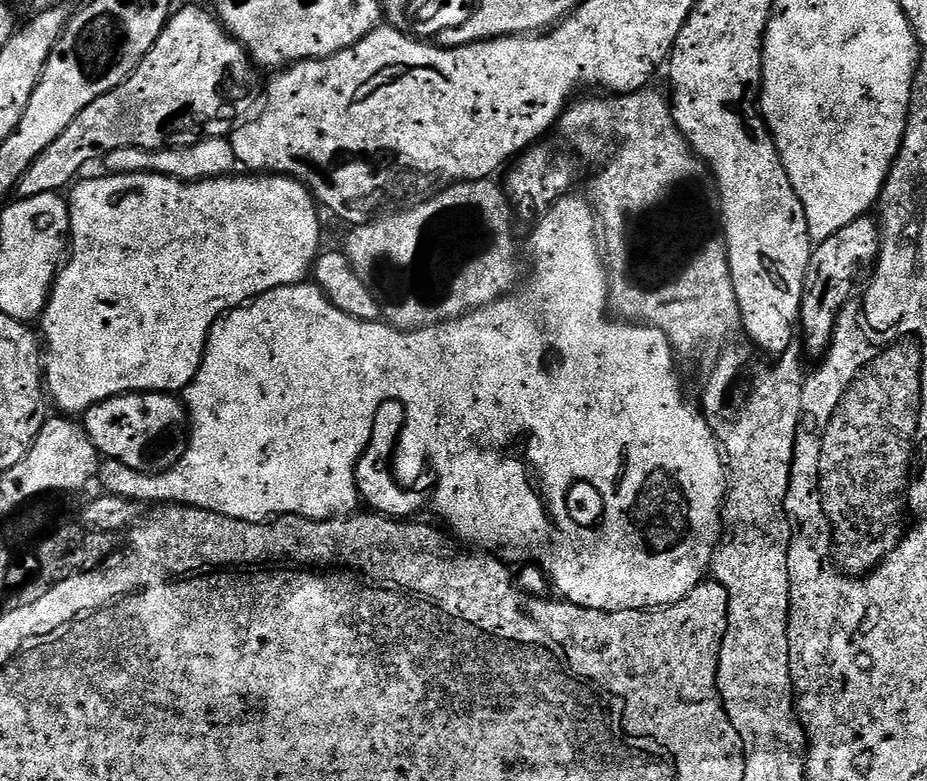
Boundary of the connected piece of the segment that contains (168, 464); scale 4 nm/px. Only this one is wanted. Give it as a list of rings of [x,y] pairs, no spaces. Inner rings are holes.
[[[126,392],[83,413],[82,423],[101,457],[149,474],[172,468],[188,448],[190,417],[179,395],[170,392]]]

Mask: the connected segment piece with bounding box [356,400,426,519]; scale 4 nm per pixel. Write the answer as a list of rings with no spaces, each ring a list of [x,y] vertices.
[[[397,400],[384,402],[375,414],[374,430],[367,450],[360,456],[356,464],[356,488],[359,490],[361,501],[375,513],[389,516],[392,519],[407,519],[414,516],[425,504],[426,498],[414,492],[415,489],[404,489],[396,480],[392,463],[395,457],[396,444],[400,440],[401,430],[405,424],[404,404]]]

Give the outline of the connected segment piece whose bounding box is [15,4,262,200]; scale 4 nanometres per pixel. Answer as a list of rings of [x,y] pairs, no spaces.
[[[196,4],[178,8],[169,15],[168,24],[162,30],[162,34],[158,34],[158,42],[154,42],[150,54],[142,58],[134,74],[130,74],[130,78],[126,78],[126,82],[122,82],[114,90],[102,94],[102,98],[94,98],[94,102],[90,102],[90,106],[86,106],[86,110],[82,110],[82,114],[78,114],[74,122],[70,122],[70,126],[66,126],[66,130],[62,130],[62,134],[58,134],[58,138],[54,138],[54,142],[50,142],[50,146],[42,150],[42,154],[38,154],[38,158],[26,170],[26,174],[22,174],[18,182],[15,195],[19,199],[34,198],[34,194],[63,193],[65,191],[63,188],[67,189],[81,175],[79,172],[87,164],[92,164],[95,160],[96,163],[103,161],[104,157],[114,150],[138,148],[138,142],[140,142],[140,148],[150,150],[150,142],[152,142],[150,134],[156,128],[158,130],[166,128],[168,132],[177,132],[175,126],[170,126],[174,122],[166,122],[166,116],[170,116],[188,98],[196,102],[198,106],[196,120],[206,124],[206,137],[224,138],[237,127],[235,108],[250,107],[255,102],[256,95],[258,100],[262,92],[262,80],[260,84],[258,74],[260,72],[257,65],[248,49],[239,40],[234,39],[227,28],[221,24],[215,11],[207,7],[199,8]]]

